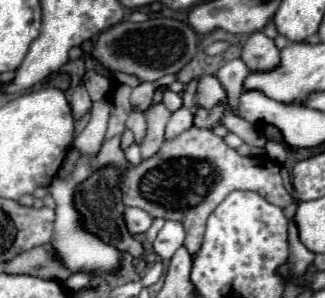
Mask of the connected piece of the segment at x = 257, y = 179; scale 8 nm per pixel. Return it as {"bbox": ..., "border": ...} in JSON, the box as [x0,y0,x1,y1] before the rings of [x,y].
{"bbox":[123,127,293,253],"border":[[[191,127],[179,137],[165,141],[153,157],[125,173],[123,203],[141,207],[151,217],[181,221],[187,231],[187,251],[195,253],[201,247],[207,217],[235,189],[255,191],[279,207],[293,203],[293,195],[283,185],[279,163],[269,157],[243,157],[215,133]]]}

